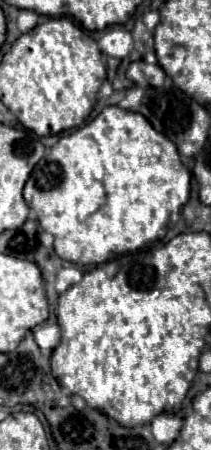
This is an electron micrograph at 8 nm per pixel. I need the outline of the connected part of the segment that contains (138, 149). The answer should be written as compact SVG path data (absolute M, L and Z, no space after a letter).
M106 106L94 120L90 120L88 124L84 124L82 128L78 130L72 130L70 134L62 136L50 150L50 154L46 154L32 170L26 186L24 186L24 200L28 202L30 206L30 198L32 198L32 206L34 212L38 214L38 220L40 220L40 226L44 230L48 230L52 236L54 236L54 250L56 254L62 258L62 260L70 260L74 264L80 264L80 266L86 266L86 264L104 264L108 262L110 258L118 256L118 254L124 254L124 252L132 252L132 250L138 250L142 246L148 246L156 240L162 240L166 236L166 226L168 226L168 220L170 220L170 214L172 214L172 188L176 186L178 182L178 176L180 176L180 170L184 168L184 164L180 162L180 154L176 150L176 144L166 140L166 136L162 136L160 132L156 132L150 122L138 114L138 112L128 112L128 110L122 110L118 106Z

